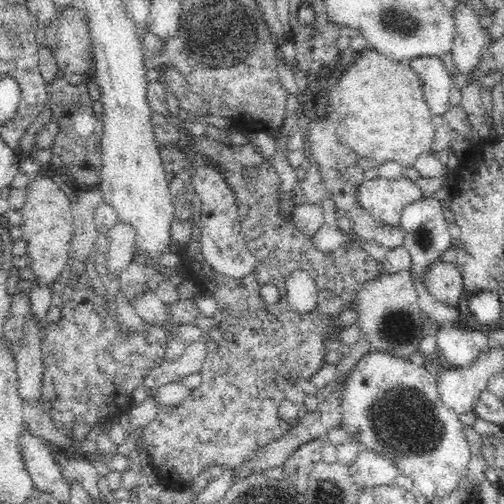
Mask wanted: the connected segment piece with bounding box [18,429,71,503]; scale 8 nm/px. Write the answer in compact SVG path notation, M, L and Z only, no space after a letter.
M28 429L22 432L18 443L26 469L37 489L40 492L49 492L60 503L68 503L71 485L54 459L56 448L30 434Z

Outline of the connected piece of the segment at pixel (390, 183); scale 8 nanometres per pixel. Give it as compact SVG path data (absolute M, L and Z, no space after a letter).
M405 177L364 179L357 191L357 200L368 214L387 225L398 225L404 207L422 197L420 187Z

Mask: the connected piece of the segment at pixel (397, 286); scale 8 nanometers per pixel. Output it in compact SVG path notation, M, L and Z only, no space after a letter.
M402 270L402 272L398 272L396 274L387 274L387 275L380 275L378 278L374 280L365 282L361 284L359 289L356 289L354 300L349 304L349 308L352 310L358 311L357 317L357 326L360 327L360 337L366 339L370 343L370 350L371 351L379 351L384 352L396 357L401 357L404 359L413 360L413 357L418 356L419 352L419 345L425 336L423 335L423 330L425 323L423 319L420 317L421 306L419 303L419 296L417 290L415 289L415 279L414 276L408 270Z

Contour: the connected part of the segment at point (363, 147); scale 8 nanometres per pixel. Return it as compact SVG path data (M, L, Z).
M372 48L370 50L366 50L346 72L344 72L344 76L338 79L338 84L333 84L334 88L338 86L338 100L331 100L330 112L335 119L338 135L340 137L340 142L343 142L346 146L352 148L352 150L356 150L356 155L361 159L368 159L376 162L379 166L384 164L384 162L394 161L399 162L404 169L408 169L413 166L414 161L416 161L421 155L427 153L433 153L432 144L434 142L435 136L435 128L433 125L433 112L430 110L430 107L426 104L425 96L422 90L421 80L418 78L417 74L414 74L412 67L409 62L396 62L388 59L386 55L382 54L380 51Z

